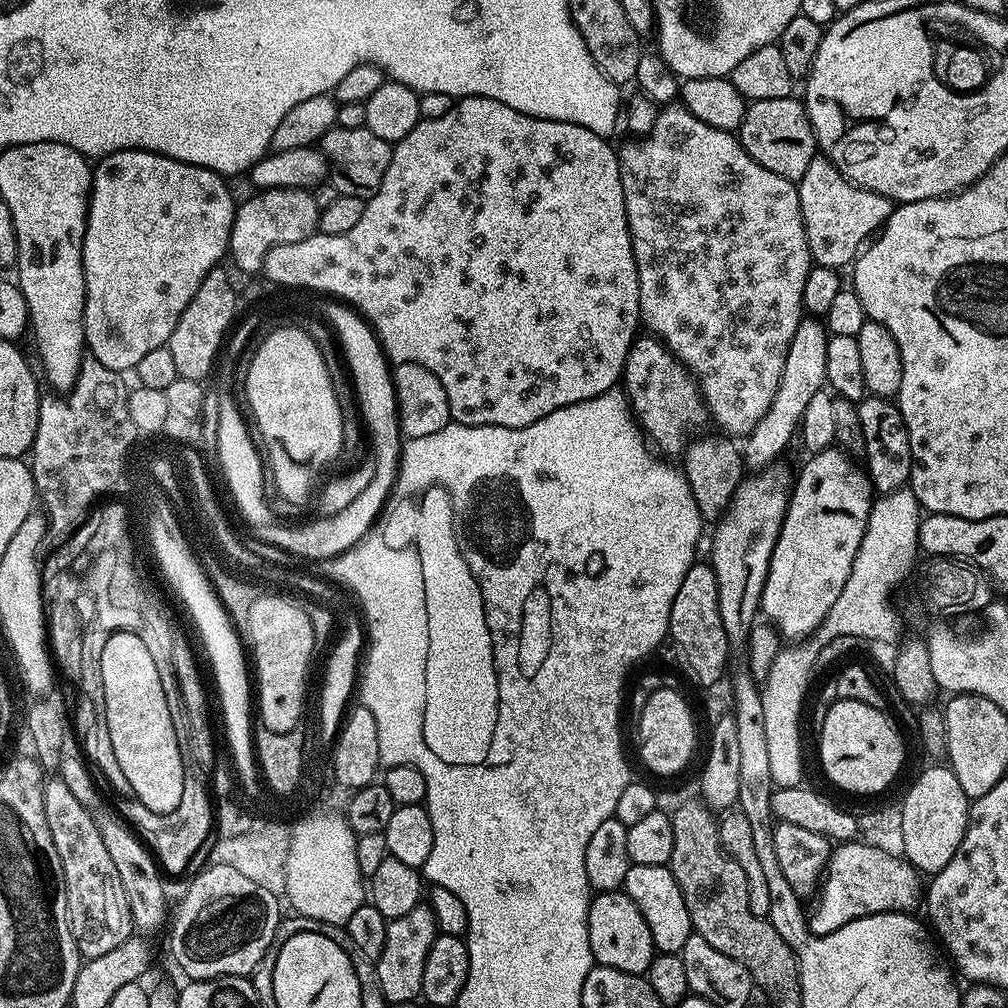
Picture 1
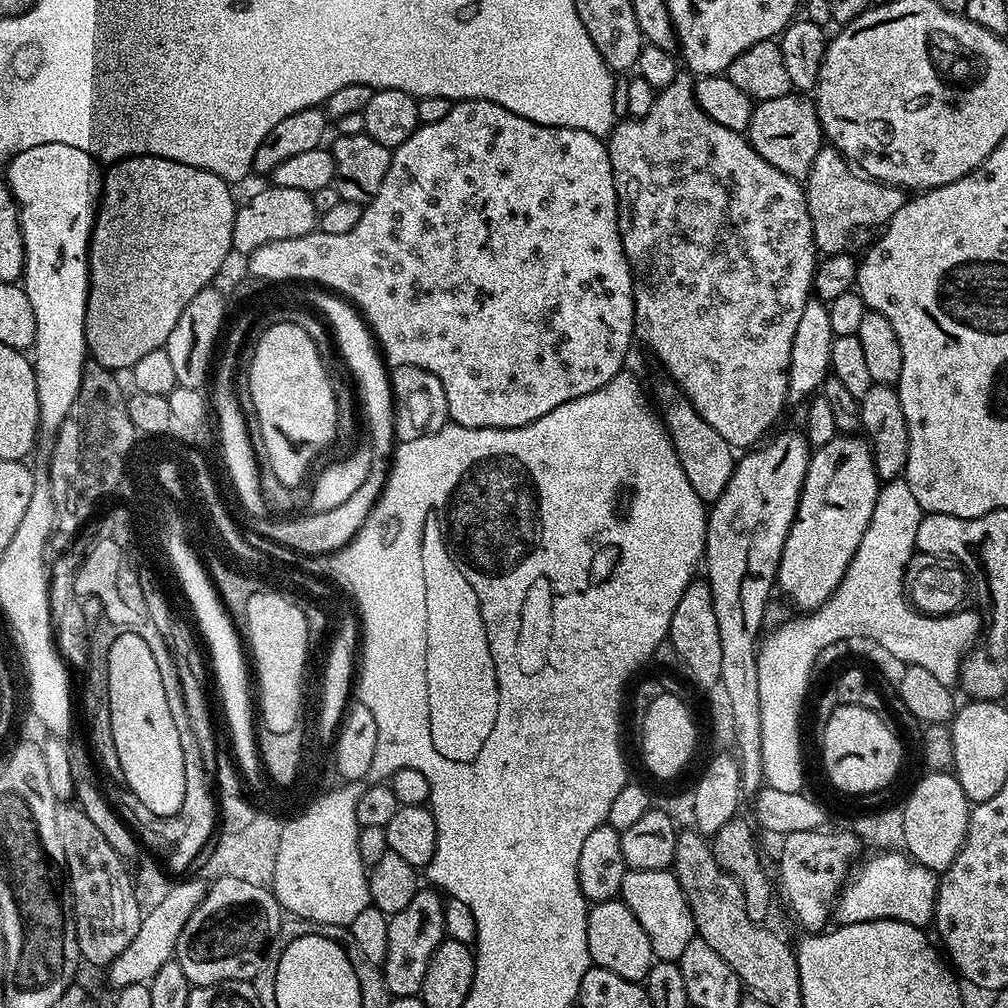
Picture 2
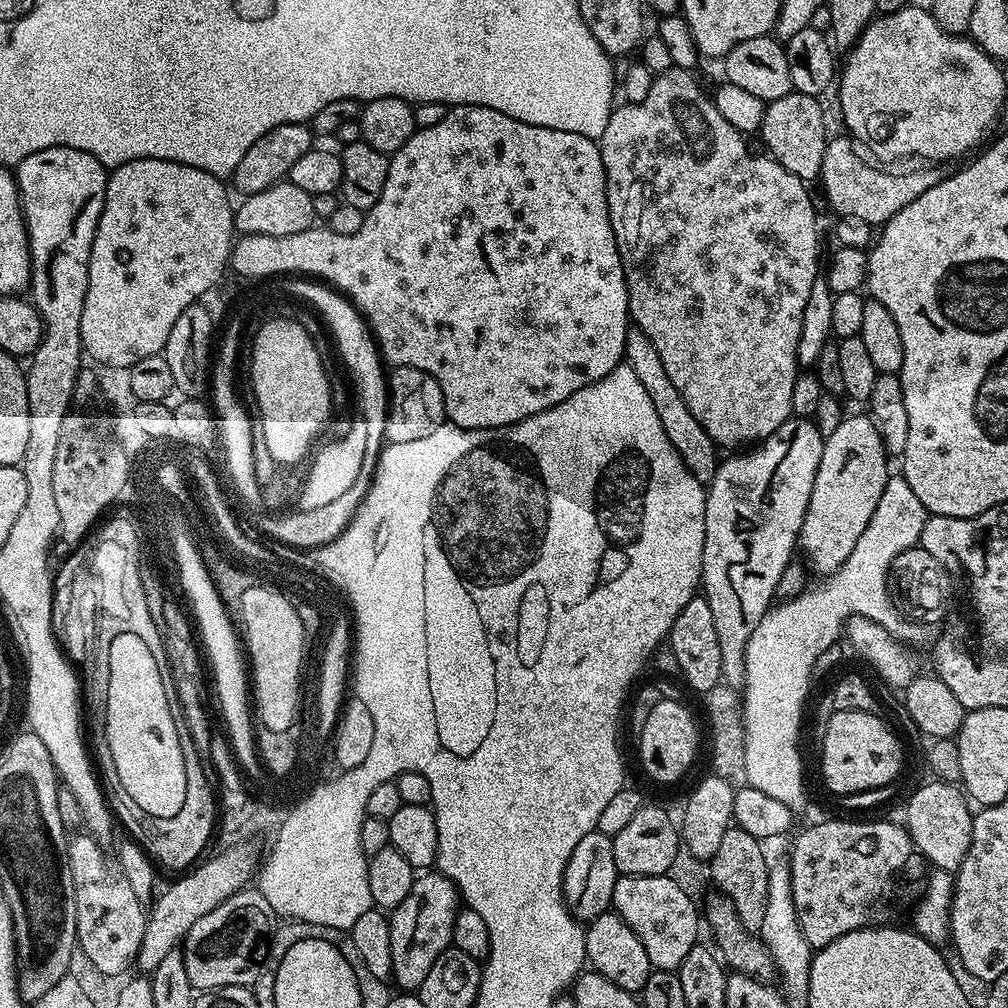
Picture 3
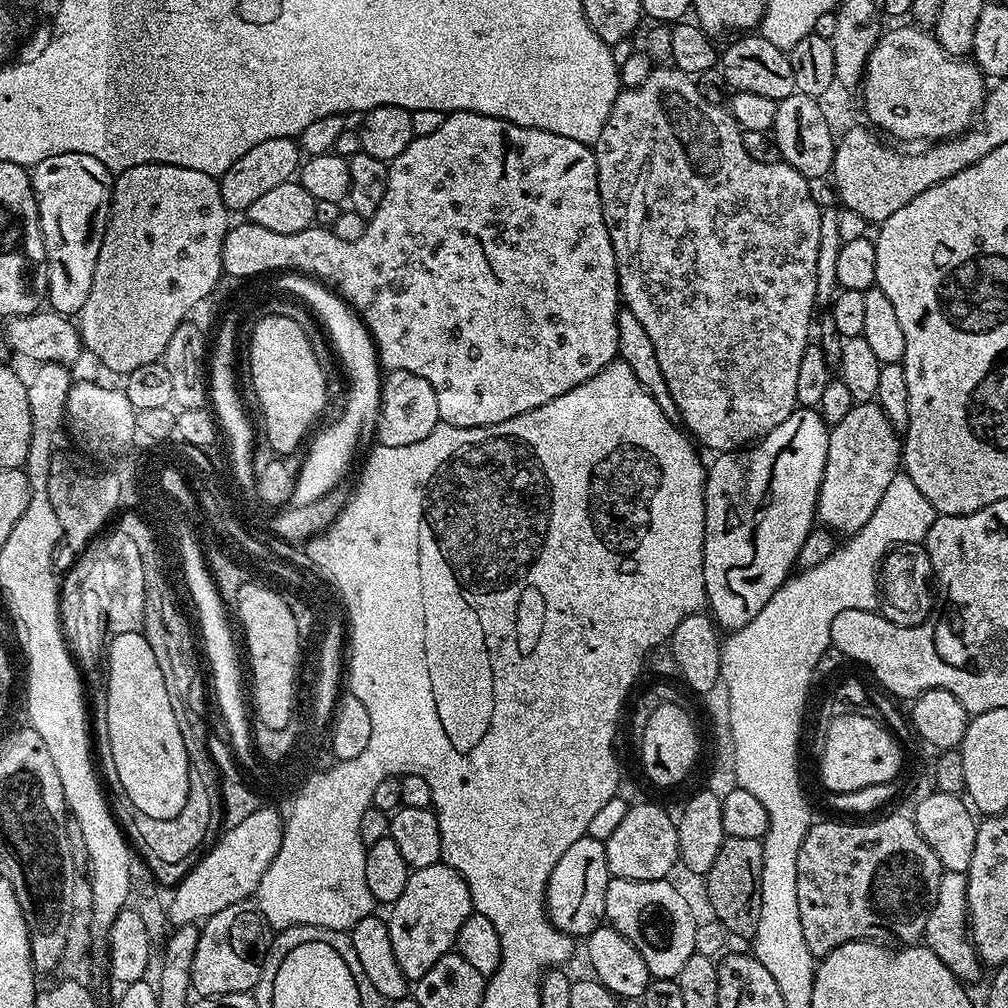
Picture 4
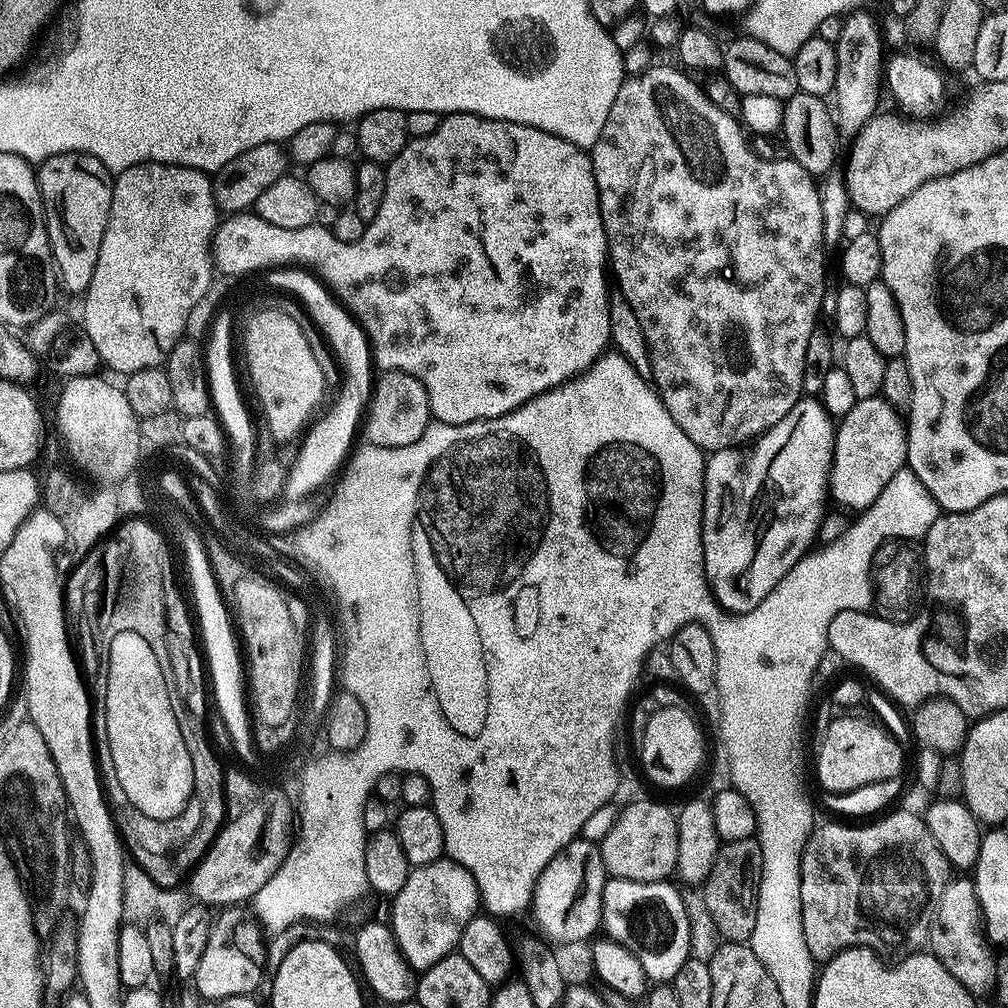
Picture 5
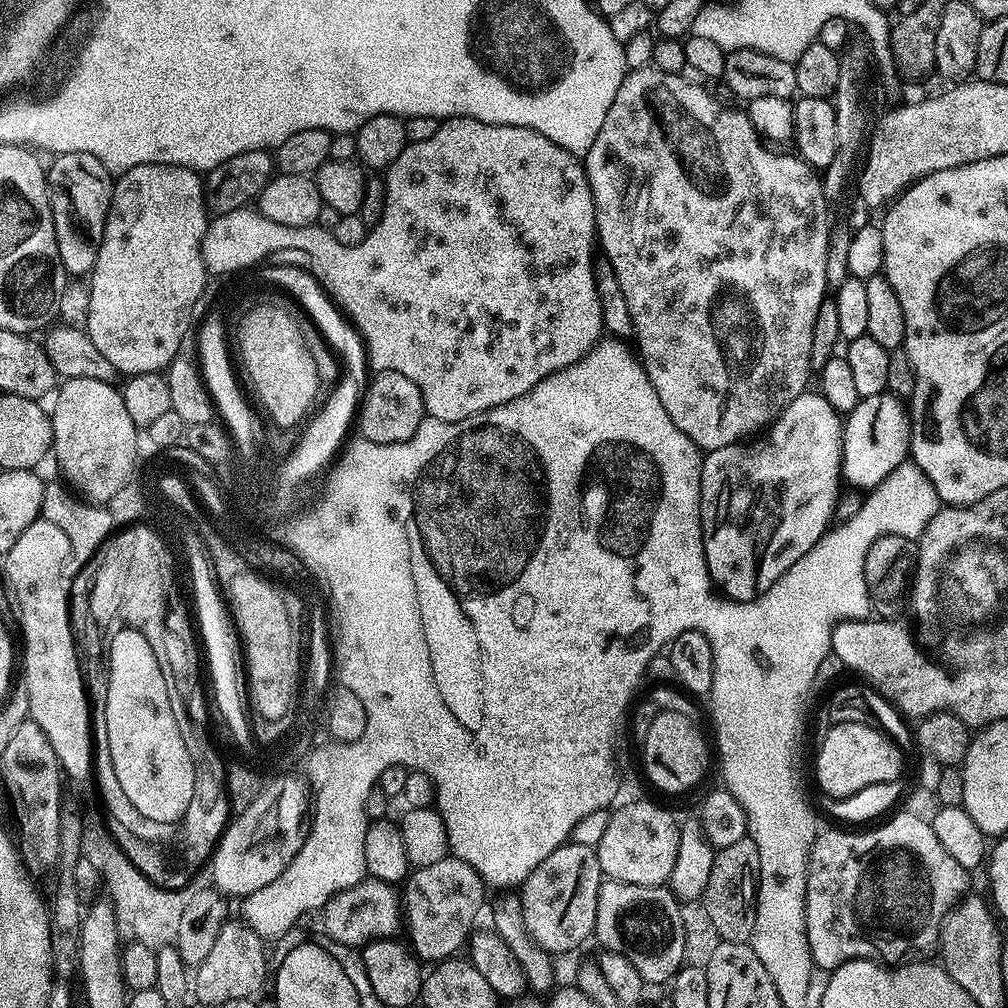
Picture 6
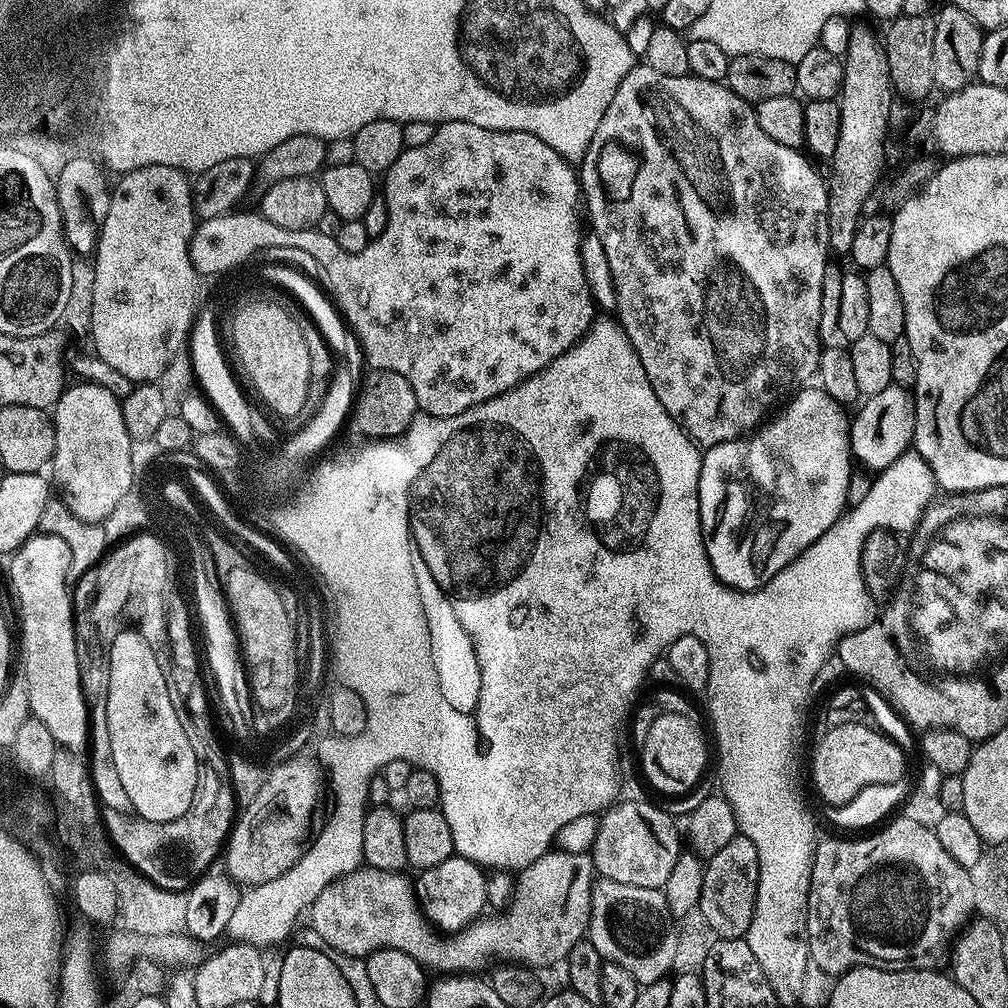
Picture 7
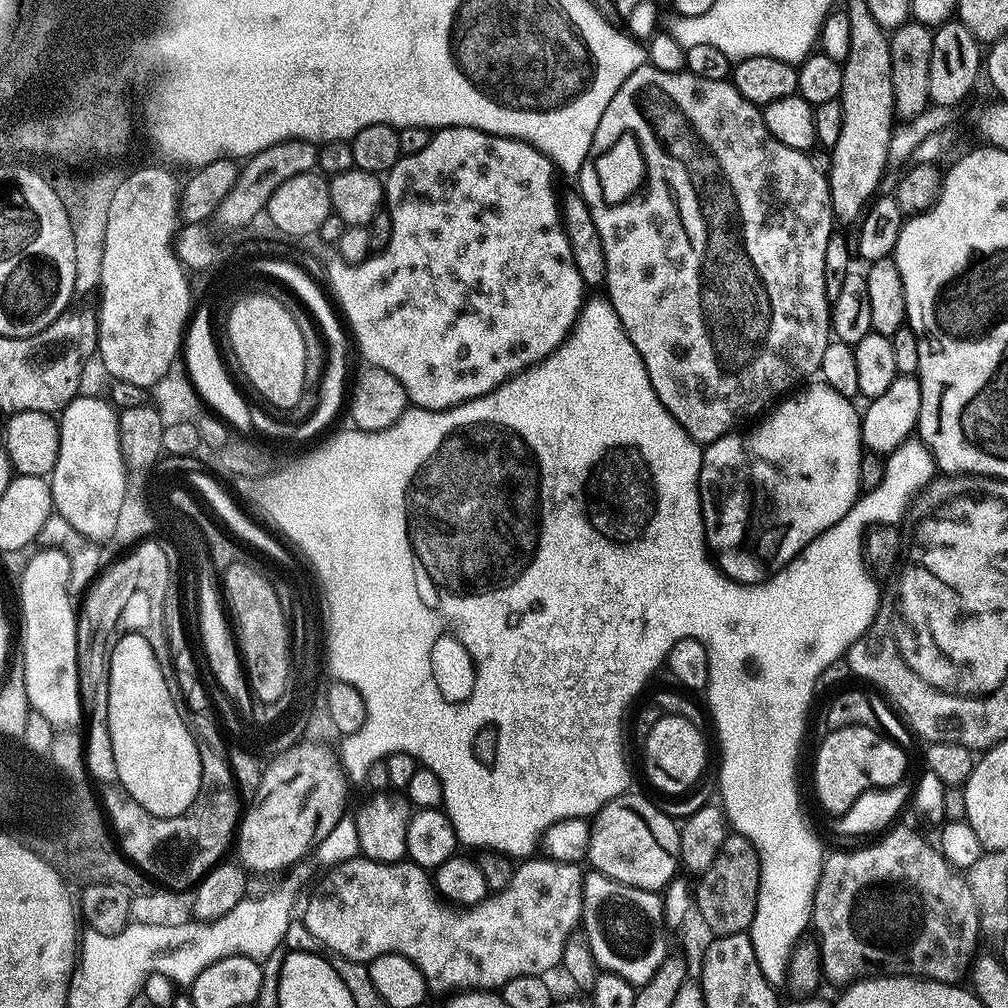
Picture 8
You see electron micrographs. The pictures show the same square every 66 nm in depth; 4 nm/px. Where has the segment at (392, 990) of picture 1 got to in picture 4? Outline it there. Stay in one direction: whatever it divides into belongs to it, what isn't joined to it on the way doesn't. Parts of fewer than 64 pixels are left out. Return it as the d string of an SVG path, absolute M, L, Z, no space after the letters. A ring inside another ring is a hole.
M441 862L411 869L406 890L402 890L402 898L390 906L392 917L386 920L390 942L394 946L394 958L398 958L404 977L410 982L420 980L440 956L453 951L462 922L470 918L472 911L472 894L468 883L449 864Z

